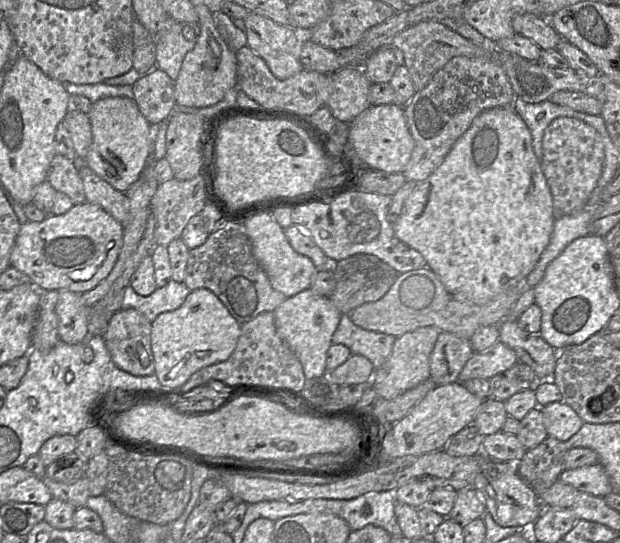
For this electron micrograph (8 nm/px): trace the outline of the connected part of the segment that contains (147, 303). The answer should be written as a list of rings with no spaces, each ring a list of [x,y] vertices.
[[[171,279],[162,288],[157,288],[148,296],[141,296],[128,285],[125,288],[121,309],[136,309],[153,322],[163,312],[178,309],[186,300],[191,290],[184,282],[176,282]]]

